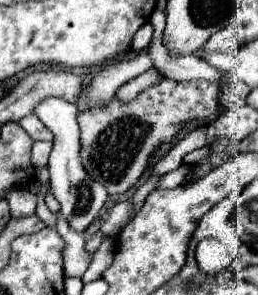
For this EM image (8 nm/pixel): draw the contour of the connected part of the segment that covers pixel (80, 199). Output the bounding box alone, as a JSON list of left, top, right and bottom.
[35,98,107,232]

